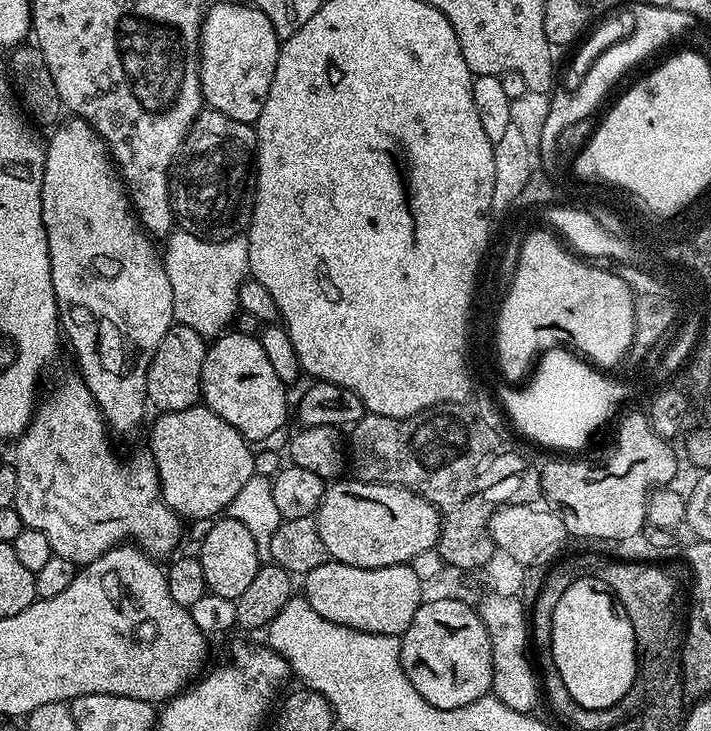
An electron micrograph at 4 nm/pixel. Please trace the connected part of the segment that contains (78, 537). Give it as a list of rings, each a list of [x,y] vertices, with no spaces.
[[[83,379],[64,380],[48,397],[37,403],[27,430],[15,441],[20,492],[14,507],[22,518],[25,528],[42,530],[50,541],[53,553],[78,566],[94,562],[114,547],[131,542],[141,552],[153,557],[171,557],[180,544],[181,517],[166,506],[160,494],[160,479],[151,455],[136,456],[129,464],[116,457],[108,441],[110,429],[104,413],[96,405],[91,390]]]

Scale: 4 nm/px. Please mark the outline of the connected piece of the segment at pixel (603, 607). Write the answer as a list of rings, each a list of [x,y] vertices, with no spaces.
[[[600,578],[573,580],[566,594],[558,598],[558,606],[554,606],[552,619],[552,657],[556,663],[556,672],[562,674],[562,682],[566,682],[566,690],[570,690],[570,698],[574,698],[574,702],[586,710],[617,707],[636,676],[638,678],[636,652],[638,645],[630,618],[620,607],[620,602],[610,591],[609,585]]]

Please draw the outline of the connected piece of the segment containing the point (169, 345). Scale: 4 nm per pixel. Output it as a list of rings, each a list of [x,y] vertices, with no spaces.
[[[173,323],[172,327],[158,342],[158,350],[154,350],[154,358],[148,367],[146,378],[146,400],[160,412],[177,412],[187,408],[197,407],[201,403],[202,393],[200,379],[202,366],[208,349],[205,337],[190,326]]]

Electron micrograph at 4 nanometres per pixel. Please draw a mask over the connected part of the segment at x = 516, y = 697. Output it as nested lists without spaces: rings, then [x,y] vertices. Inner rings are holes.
[[[491,595],[486,597],[481,604],[478,604],[478,611],[490,634],[490,642],[492,643],[492,692],[499,700],[506,702],[506,706],[510,706],[510,710],[531,713],[539,700],[541,703],[542,684],[538,679],[537,669],[534,667],[533,657],[532,660],[528,657],[528,648],[530,652],[530,620],[526,615],[525,605],[523,608],[516,596]]]

